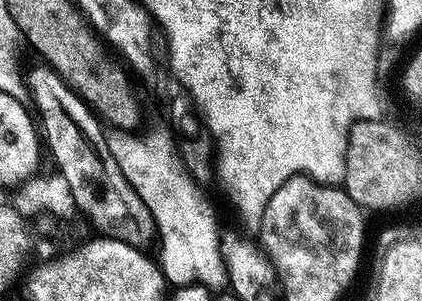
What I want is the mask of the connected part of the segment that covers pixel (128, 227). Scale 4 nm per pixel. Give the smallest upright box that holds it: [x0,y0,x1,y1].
[57,134,158,248]

